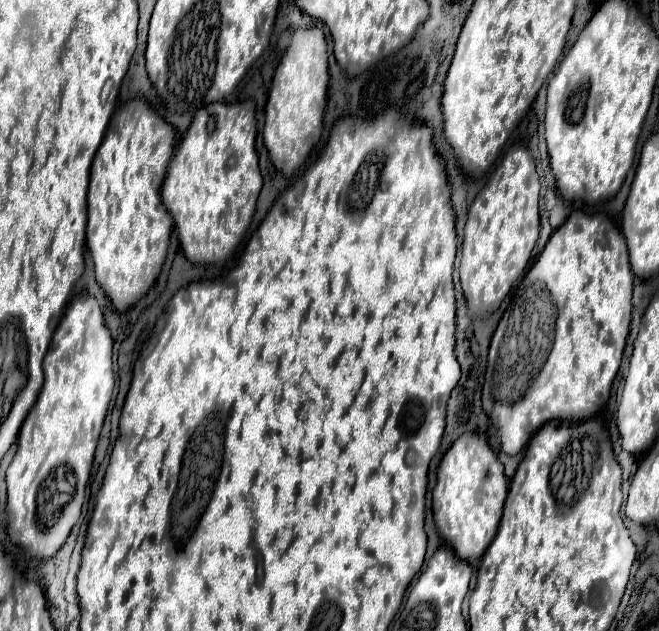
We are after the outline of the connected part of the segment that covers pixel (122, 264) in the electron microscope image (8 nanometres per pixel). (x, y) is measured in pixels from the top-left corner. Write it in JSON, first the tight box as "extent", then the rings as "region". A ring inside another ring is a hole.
{"extent":[86,99,174,311],"region":[[[134,99],[112,117],[104,143],[100,145],[94,157],[88,187],[86,245],[94,259],[96,281],[100,283],[100,287],[104,289],[104,293],[110,297],[118,311],[126,311],[148,293],[166,261],[174,221],[172,215],[166,209],[162,209],[160,185],[164,181],[172,151],[174,151],[172,125],[168,125],[158,113],[154,113],[144,99]]]}

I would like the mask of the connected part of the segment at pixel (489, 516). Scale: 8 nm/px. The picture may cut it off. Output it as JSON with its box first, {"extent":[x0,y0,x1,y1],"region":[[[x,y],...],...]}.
{"extent":[432,433,508,561],"region":[[[464,433],[446,451],[446,455],[438,465],[436,475],[438,481],[432,491],[432,511],[436,529],[448,543],[454,545],[454,551],[462,561],[476,561],[484,555],[484,551],[492,543],[498,531],[498,523],[502,519],[502,507],[508,495],[508,479],[504,477],[504,465],[498,461],[498,455],[492,451],[486,437],[480,437],[476,433]]]}

